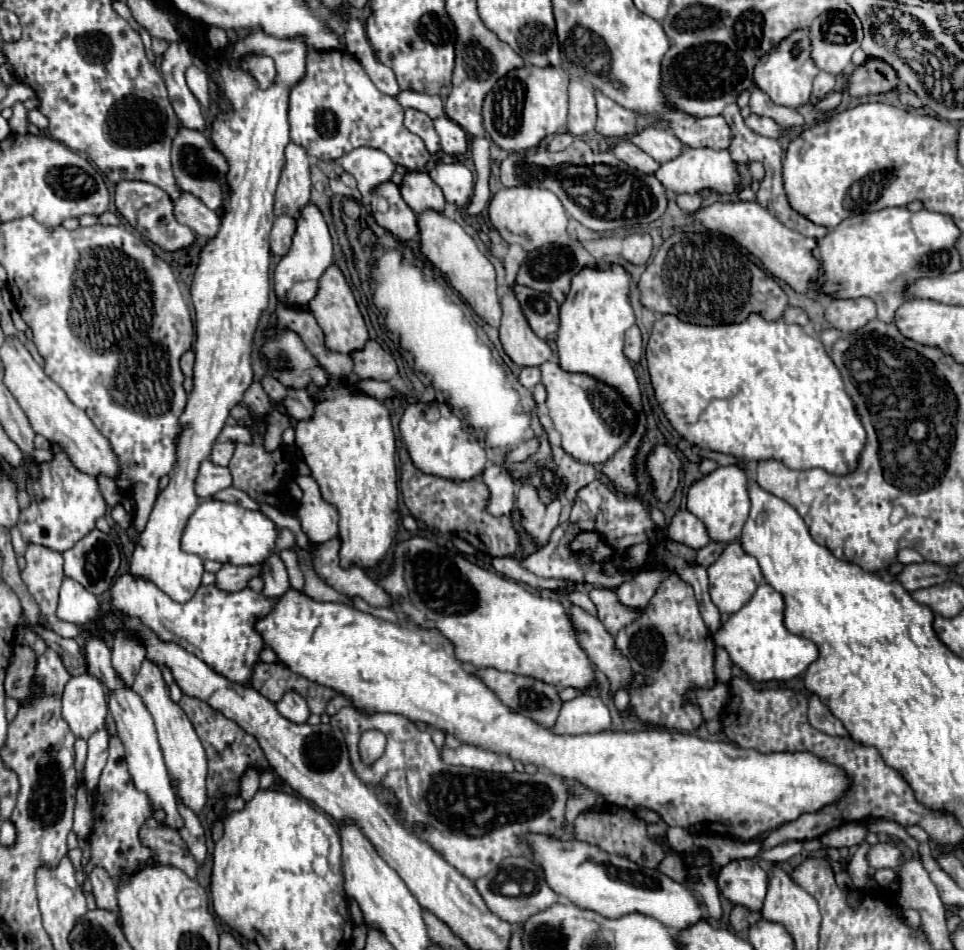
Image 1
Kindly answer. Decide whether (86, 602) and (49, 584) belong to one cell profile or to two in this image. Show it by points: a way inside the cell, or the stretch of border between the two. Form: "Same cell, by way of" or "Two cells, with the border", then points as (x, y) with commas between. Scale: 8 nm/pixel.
Two cells, with the border (66, 576), (63, 579), (61, 588), (59, 589), (59, 600), (56, 610), (56, 616), (61, 621), (74, 623), (77, 627)

